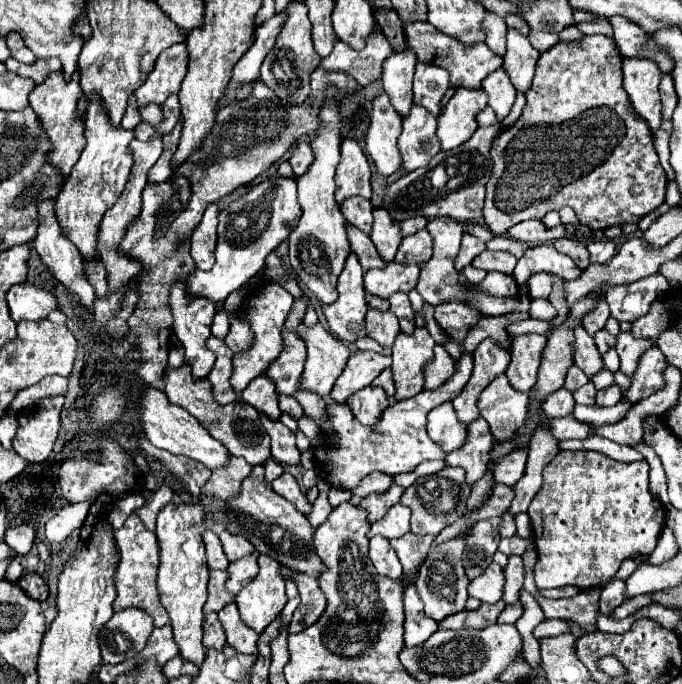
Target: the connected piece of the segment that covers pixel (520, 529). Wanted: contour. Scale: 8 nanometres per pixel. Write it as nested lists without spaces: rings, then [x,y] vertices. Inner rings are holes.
[[[520,513],[514,519],[516,524],[516,535],[521,538],[528,538],[532,535],[531,521],[527,513]]]

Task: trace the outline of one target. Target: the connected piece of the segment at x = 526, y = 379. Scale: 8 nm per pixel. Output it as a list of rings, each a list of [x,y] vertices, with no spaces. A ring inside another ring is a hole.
[[[544,334],[514,336],[510,350],[512,362],[506,370],[506,376],[518,392],[530,392],[534,388],[544,346],[546,346]]]

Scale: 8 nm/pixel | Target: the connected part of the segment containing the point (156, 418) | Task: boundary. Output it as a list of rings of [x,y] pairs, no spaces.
[[[148,388],[142,394],[142,404],[140,404],[140,424],[146,432],[146,438],[156,446],[156,448],[164,448],[172,454],[180,454],[192,460],[202,462],[208,468],[224,468],[228,464],[230,452],[228,448],[216,440],[192,414],[188,414],[184,408],[178,408],[174,404],[168,402],[168,398],[164,396],[164,392],[156,390],[156,388]]]

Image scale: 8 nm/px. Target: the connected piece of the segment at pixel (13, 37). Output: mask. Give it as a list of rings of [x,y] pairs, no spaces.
[[[10,32],[6,36],[6,44],[12,52],[12,58],[16,58],[18,62],[24,62],[24,64],[34,64],[36,62],[34,52],[30,52],[30,48],[24,44],[24,40],[22,40],[22,36],[18,36],[18,32]]]

